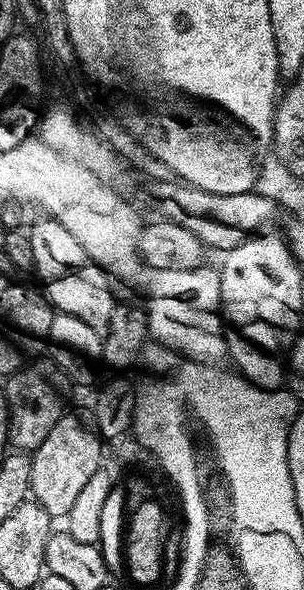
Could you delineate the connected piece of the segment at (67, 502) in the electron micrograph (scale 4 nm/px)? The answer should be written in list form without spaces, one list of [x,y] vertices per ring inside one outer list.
[[[65,413],[49,429],[49,437],[41,441],[41,445],[31,455],[31,495],[34,502],[41,504],[53,517],[66,517],[74,504],[76,498],[80,496],[81,489],[88,484],[89,477],[100,470],[102,461],[103,439],[96,434],[94,422],[90,418],[82,419],[79,415]]]

